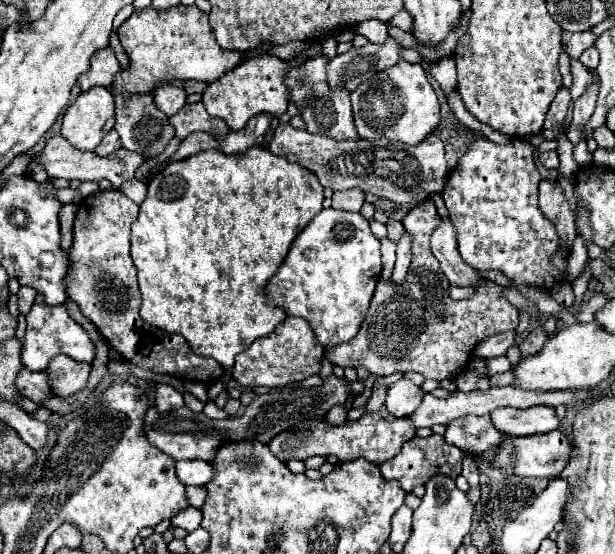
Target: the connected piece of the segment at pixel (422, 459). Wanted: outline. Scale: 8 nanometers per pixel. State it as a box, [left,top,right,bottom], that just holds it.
[380,434,464,492]

